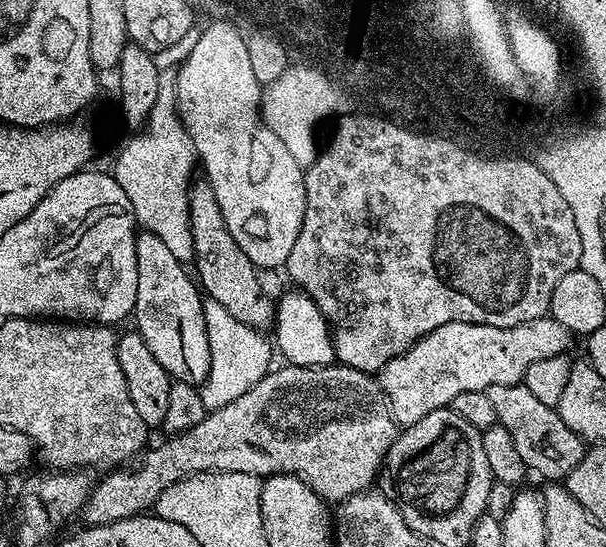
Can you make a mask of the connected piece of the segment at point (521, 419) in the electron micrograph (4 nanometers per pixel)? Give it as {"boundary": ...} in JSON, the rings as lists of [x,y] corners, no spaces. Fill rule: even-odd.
{"boundary":[[[521,383],[490,385],[488,392],[497,423],[507,429],[507,433],[511,433],[519,457],[523,457],[530,472],[538,471],[545,481],[561,481],[571,473],[571,469],[575,469],[575,465],[579,465],[579,461],[585,456],[586,444],[574,431],[567,429],[567,424],[556,407],[543,405],[543,401],[536,399],[531,394],[531,389]]]}

